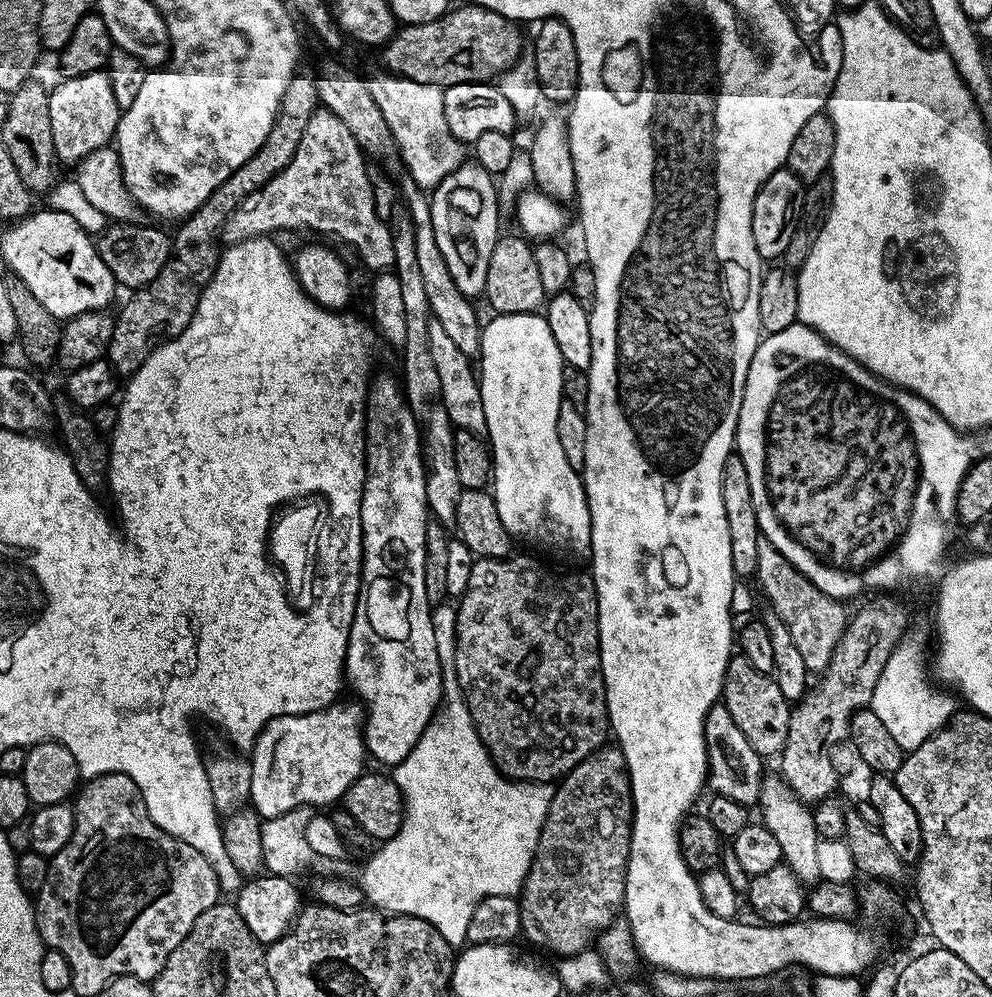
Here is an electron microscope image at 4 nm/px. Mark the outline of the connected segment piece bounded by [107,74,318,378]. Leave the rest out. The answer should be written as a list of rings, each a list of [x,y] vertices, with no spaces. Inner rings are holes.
[[[297,74],[292,77],[290,86],[286,86],[286,94],[282,96],[280,109],[276,115],[274,126],[262,142],[262,146],[218,190],[206,198],[204,205],[193,212],[179,225],[174,232],[172,242],[172,256],[162,266],[162,274],[154,278],[144,288],[135,289],[132,296],[124,304],[120,316],[115,317],[114,338],[110,340],[107,359],[121,377],[131,377],[137,372],[150,354],[163,341],[172,340],[194,318],[194,310],[198,306],[204,287],[210,282],[216,273],[216,264],[220,261],[222,245],[219,241],[220,232],[224,229],[224,223],[230,218],[230,214],[244,200],[248,200],[255,192],[259,192],[262,186],[270,182],[270,178],[277,176],[282,169],[290,166],[290,158],[294,158],[294,152],[298,150],[298,144],[302,142],[302,134],[306,134],[306,126],[310,126],[310,118],[318,107],[316,94],[316,81],[310,75]]]

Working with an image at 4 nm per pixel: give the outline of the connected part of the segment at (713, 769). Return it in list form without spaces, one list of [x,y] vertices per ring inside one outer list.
[[[723,702],[716,703],[704,719],[704,741],[708,755],[709,789],[722,798],[734,798],[734,802],[742,802],[749,806],[759,805],[760,791],[764,785],[766,769],[762,765],[762,757],[746,742],[746,734],[738,730],[730,710],[726,710]]]

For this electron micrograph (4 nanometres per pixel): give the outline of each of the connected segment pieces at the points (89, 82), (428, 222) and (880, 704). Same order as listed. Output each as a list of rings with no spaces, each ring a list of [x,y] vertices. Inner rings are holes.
[[[107,71],[70,76],[61,81],[48,94],[50,127],[54,134],[57,161],[64,166],[75,166],[94,154],[94,150],[109,147],[113,143],[122,110],[114,98]]]
[[[408,178],[405,179],[404,188],[402,184],[402,200],[403,203],[404,200],[408,203],[406,211],[409,218],[413,220],[416,231],[418,263],[422,270],[422,279],[425,282],[431,315],[438,322],[442,322],[442,328],[453,339],[458,350],[462,350],[462,354],[466,354],[469,358],[479,357],[482,320],[476,317],[476,312],[472,309],[473,301],[464,296],[462,290],[458,290],[458,286],[454,284],[454,278],[450,276],[450,270],[446,266],[446,258],[442,256],[438,242],[434,242],[432,202],[429,193],[425,189],[419,188],[411,178]]]
[[[911,638],[901,640],[894,654],[890,654],[890,662],[886,662],[882,678],[878,678],[878,686],[874,686],[870,707],[874,714],[878,714],[878,718],[882,718],[894,742],[898,742],[898,746],[905,750],[922,746],[926,738],[943,728],[954,715],[951,698],[944,692],[935,692],[931,683],[930,656],[924,653],[923,642]]]

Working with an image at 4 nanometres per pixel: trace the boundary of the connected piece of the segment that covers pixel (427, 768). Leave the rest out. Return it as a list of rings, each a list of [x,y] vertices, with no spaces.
[[[445,602],[435,609],[432,613],[432,625],[434,626],[434,642],[438,650],[440,659],[440,669],[444,671],[444,694],[442,703],[436,710],[436,715],[426,726],[426,730],[418,738],[418,742],[410,750],[410,754],[405,760],[399,761],[394,770],[391,769],[390,775],[393,782],[398,786],[398,790],[404,796],[404,821],[394,834],[394,838],[383,841],[380,848],[372,856],[372,861],[364,868],[364,877],[358,880],[359,887],[366,897],[367,903],[371,907],[389,914],[399,914],[401,916],[417,916],[442,934],[446,942],[453,946],[463,945],[466,941],[466,926],[470,926],[470,914],[482,902],[491,896],[515,896],[519,897],[520,889],[524,887],[524,880],[528,876],[528,871],[532,865],[532,859],[536,856],[536,848],[540,845],[540,831],[546,822],[546,814],[550,810],[553,789],[547,784],[531,784],[529,780],[510,780],[503,776],[496,768],[496,763],[492,761],[492,755],[488,753],[488,747],[482,742],[478,730],[472,721],[470,710],[464,701],[464,695],[458,682],[456,673],[456,608],[451,603]]]

